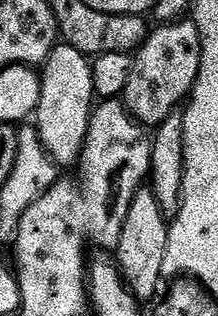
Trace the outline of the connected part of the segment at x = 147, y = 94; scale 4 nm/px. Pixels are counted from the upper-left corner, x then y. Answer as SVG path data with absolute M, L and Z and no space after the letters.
M194 20L168 21L155 28L148 32L134 54L129 83L125 83L121 98L131 116L144 127L159 126L190 98L201 63L201 35Z

